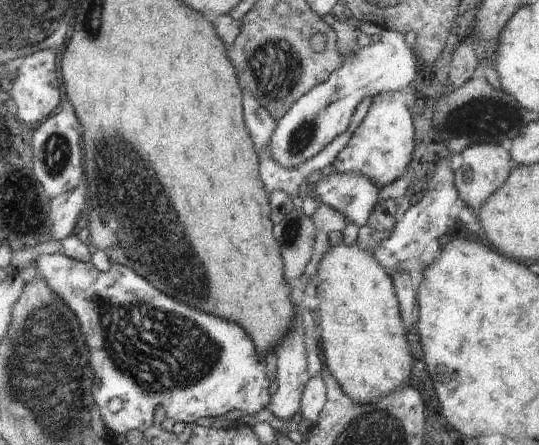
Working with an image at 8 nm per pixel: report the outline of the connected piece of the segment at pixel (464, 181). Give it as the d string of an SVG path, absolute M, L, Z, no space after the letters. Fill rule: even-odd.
M476 142L462 150L460 155L462 156L462 166L455 171L454 186L459 195L459 202L476 212L500 186L504 186L515 163L509 152L501 144L495 143Z

